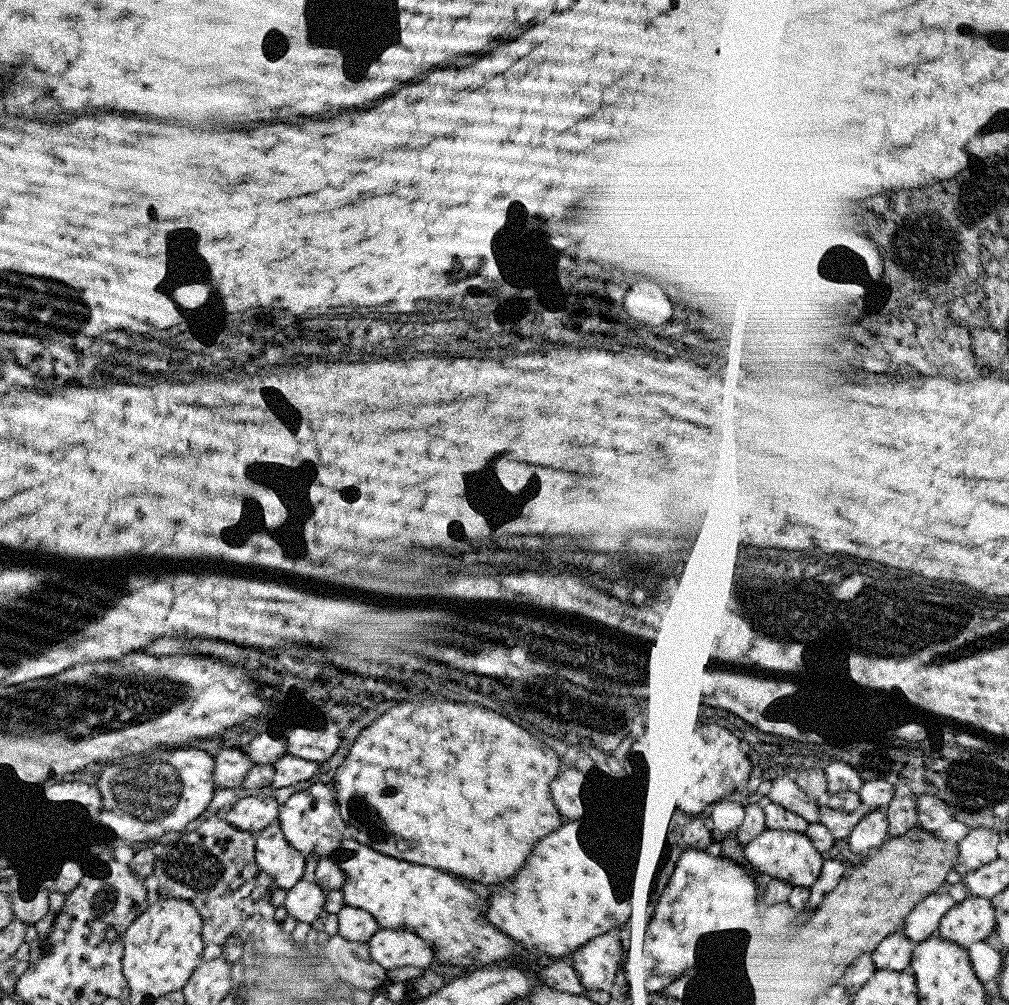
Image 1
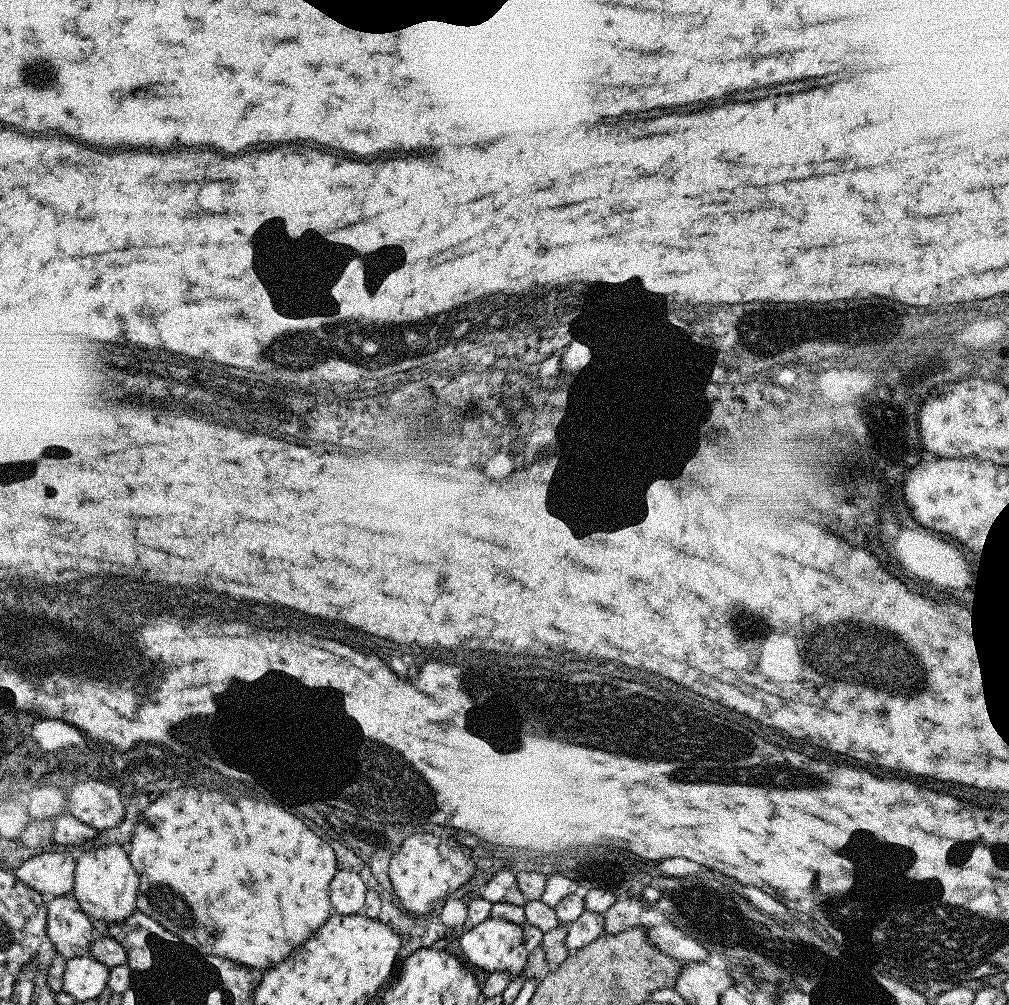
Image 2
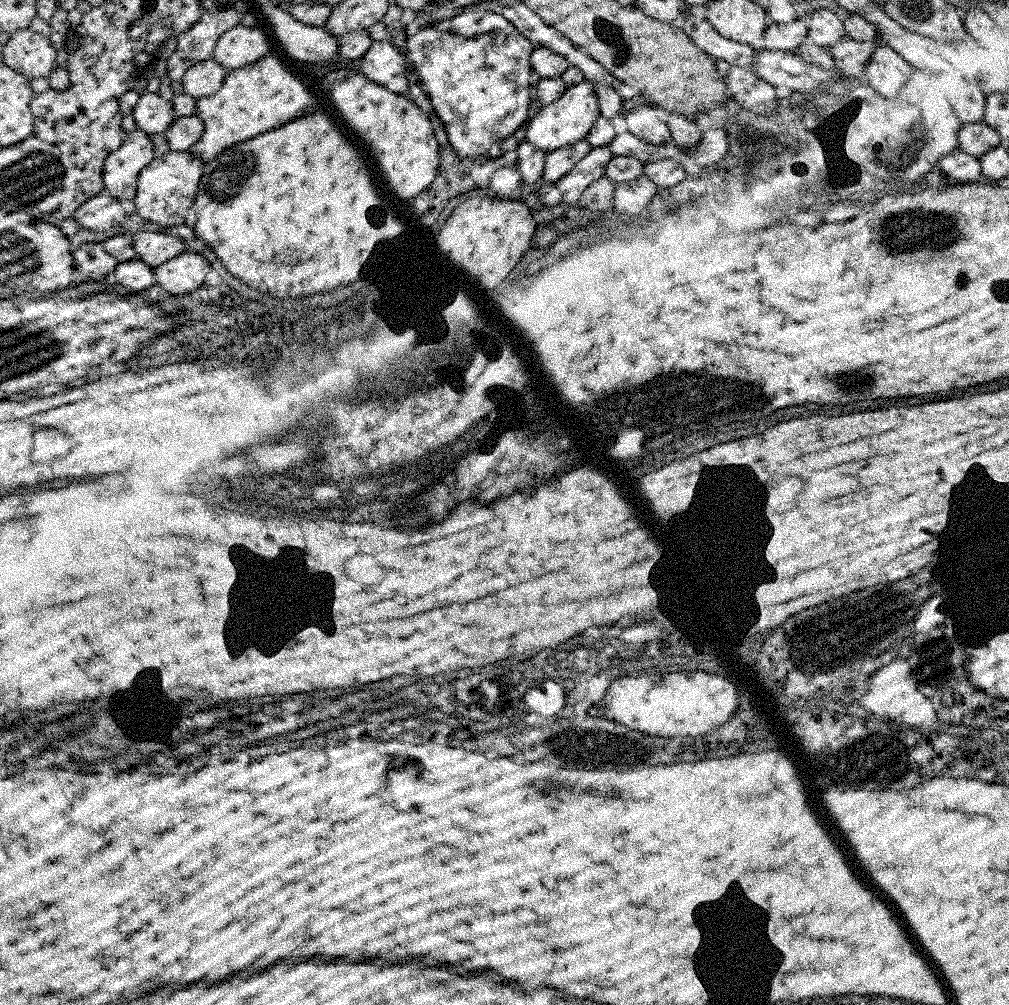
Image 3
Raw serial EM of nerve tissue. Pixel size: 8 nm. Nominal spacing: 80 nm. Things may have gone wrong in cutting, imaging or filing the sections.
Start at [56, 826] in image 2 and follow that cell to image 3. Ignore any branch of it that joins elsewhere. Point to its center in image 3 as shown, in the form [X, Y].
[153, 247]

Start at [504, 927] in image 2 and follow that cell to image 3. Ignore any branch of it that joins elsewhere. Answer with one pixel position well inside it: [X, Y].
[567, 120]

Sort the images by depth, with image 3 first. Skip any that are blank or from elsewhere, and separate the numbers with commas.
3, 1, 2

